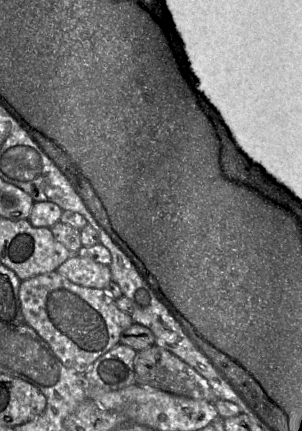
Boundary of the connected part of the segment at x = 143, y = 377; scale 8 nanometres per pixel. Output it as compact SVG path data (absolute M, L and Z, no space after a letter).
M157 345L137 352L134 360L134 370L138 385L154 387L168 393L192 399L203 399L212 404L217 399L205 378L179 357Z

